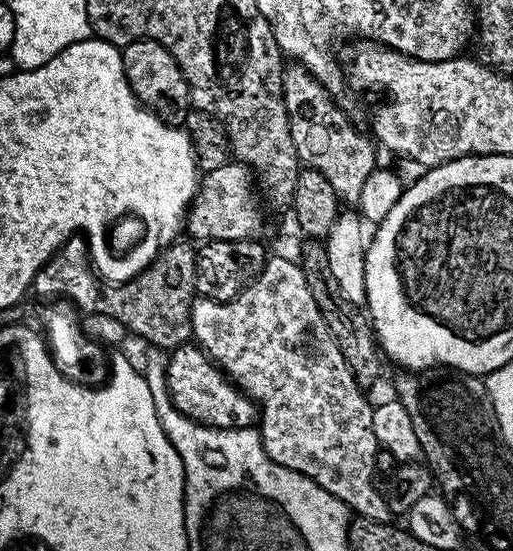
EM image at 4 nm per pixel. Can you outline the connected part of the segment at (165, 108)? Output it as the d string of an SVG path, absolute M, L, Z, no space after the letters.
M136 38L132 44L121 47L121 52L126 79L138 101L169 126L181 127L192 107L188 80L179 68L176 56L172 56L164 44L151 38Z

